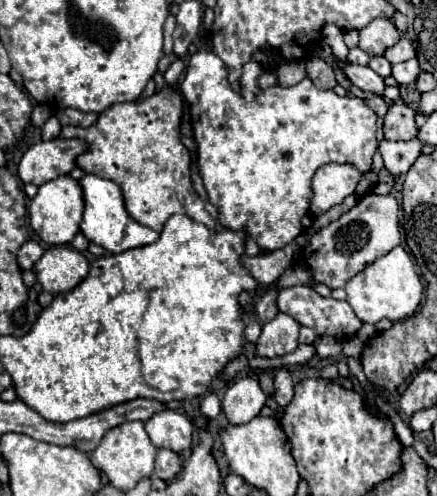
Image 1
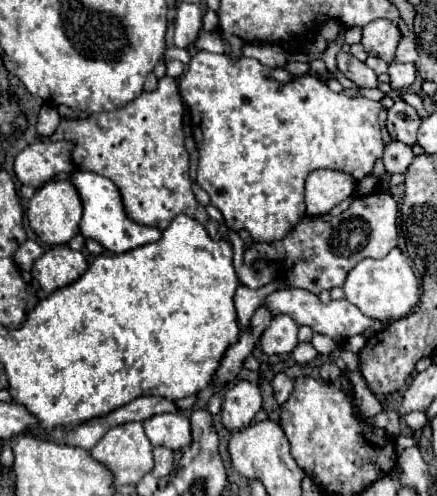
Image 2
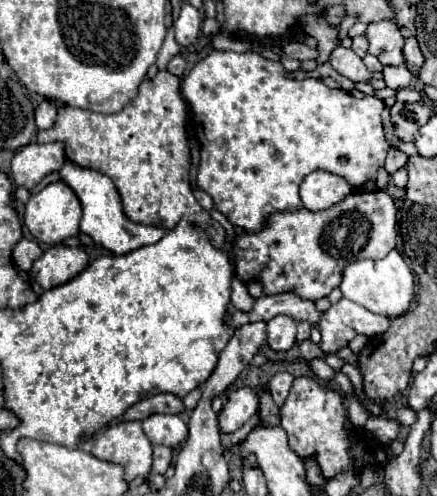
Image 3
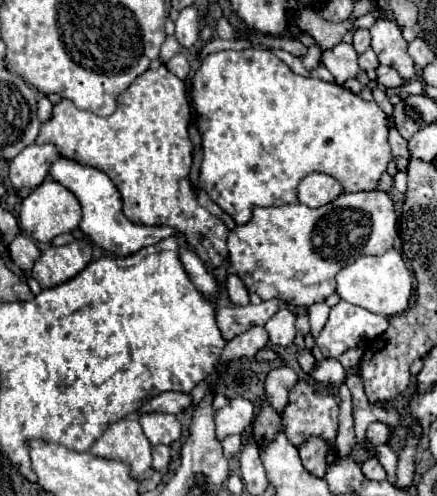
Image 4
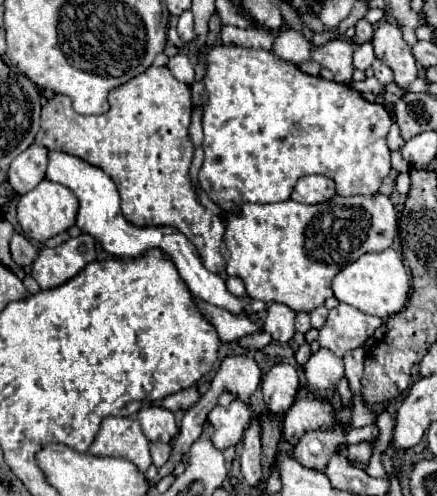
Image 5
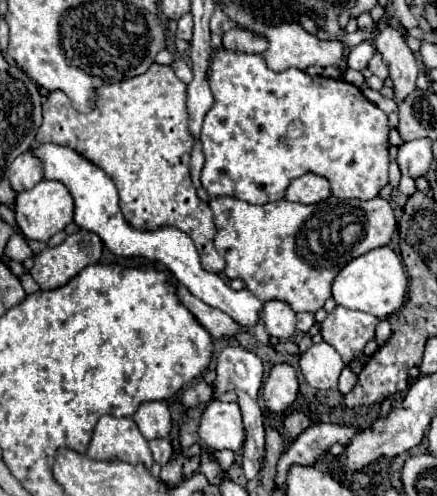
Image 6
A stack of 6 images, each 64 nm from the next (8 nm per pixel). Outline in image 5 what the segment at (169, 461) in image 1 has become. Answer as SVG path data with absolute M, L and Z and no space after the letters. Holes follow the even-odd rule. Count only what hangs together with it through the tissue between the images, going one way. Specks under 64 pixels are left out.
M154 442L154 444L150 446L150 452L152 452L152 462L154 462L154 466L156 466L156 468L160 468L160 466L164 466L164 464L166 464L166 460L170 458L172 448L170 448L170 444Z

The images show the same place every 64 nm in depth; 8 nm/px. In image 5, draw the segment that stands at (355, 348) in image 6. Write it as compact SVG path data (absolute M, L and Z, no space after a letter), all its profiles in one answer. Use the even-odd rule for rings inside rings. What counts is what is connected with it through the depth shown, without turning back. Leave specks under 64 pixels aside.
M340 302L330 310L328 320L322 326L322 348L344 356L350 350L360 348L380 326L384 326L382 318Z

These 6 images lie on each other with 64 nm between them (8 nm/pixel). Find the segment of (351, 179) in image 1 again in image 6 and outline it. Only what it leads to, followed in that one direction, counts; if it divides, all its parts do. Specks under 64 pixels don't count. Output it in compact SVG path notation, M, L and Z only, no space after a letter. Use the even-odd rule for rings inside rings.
M304 174L288 186L286 200L300 202L300 204L316 204L320 200L326 200L330 194L332 192L326 178L316 176L316 174Z

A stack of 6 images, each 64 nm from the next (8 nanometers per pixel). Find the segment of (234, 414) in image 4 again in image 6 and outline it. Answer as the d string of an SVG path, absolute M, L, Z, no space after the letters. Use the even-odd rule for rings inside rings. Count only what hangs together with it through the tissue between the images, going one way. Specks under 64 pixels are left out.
M214 400L200 422L200 442L210 450L240 450L244 444L242 412L236 402Z

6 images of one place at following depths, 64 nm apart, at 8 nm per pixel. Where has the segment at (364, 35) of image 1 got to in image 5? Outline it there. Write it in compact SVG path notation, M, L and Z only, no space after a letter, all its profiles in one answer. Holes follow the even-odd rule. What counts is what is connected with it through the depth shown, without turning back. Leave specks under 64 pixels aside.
M380 22L374 30L372 46L376 58L392 68L396 76L396 84L400 88L406 88L418 76L416 60L410 52L410 46L402 40L402 32L396 24Z

